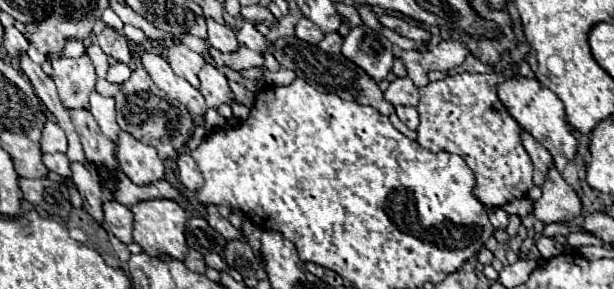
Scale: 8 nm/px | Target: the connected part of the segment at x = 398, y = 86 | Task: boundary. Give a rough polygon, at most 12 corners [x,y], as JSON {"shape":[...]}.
{"shape":[[395,78],[385,90],[393,106],[417,106],[413,80]]}

